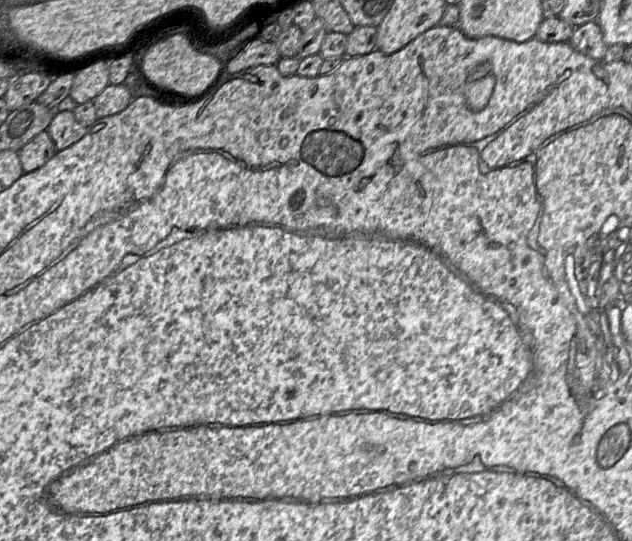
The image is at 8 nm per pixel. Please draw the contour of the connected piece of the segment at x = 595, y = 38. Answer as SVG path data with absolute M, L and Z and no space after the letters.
M597 20L576 28L568 42L575 51L594 60L602 60L609 47Z

